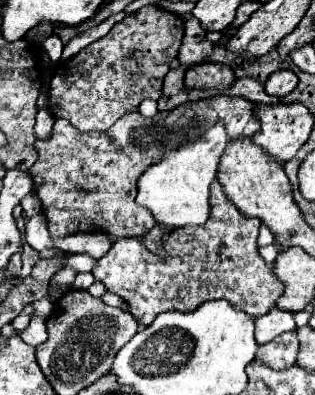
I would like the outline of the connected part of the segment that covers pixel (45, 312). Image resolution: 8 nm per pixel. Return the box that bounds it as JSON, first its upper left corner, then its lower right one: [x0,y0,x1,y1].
[34,296,54,318]

